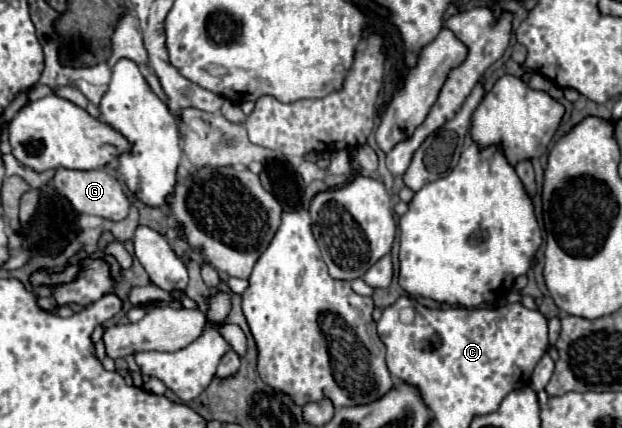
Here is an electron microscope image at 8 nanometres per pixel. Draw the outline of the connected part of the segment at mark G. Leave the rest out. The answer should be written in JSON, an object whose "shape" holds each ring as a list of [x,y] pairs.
{"shape":[[[58,169],[56,175],[54,175],[54,185],[58,187],[58,191],[62,191],[62,195],[66,195],[66,199],[70,199],[72,207],[80,213],[98,215],[98,217],[110,219],[110,221],[122,221],[128,215],[130,203],[124,195],[124,189],[122,189],[120,181],[112,179],[112,175],[108,175],[102,169],[96,169],[96,171]]]}

